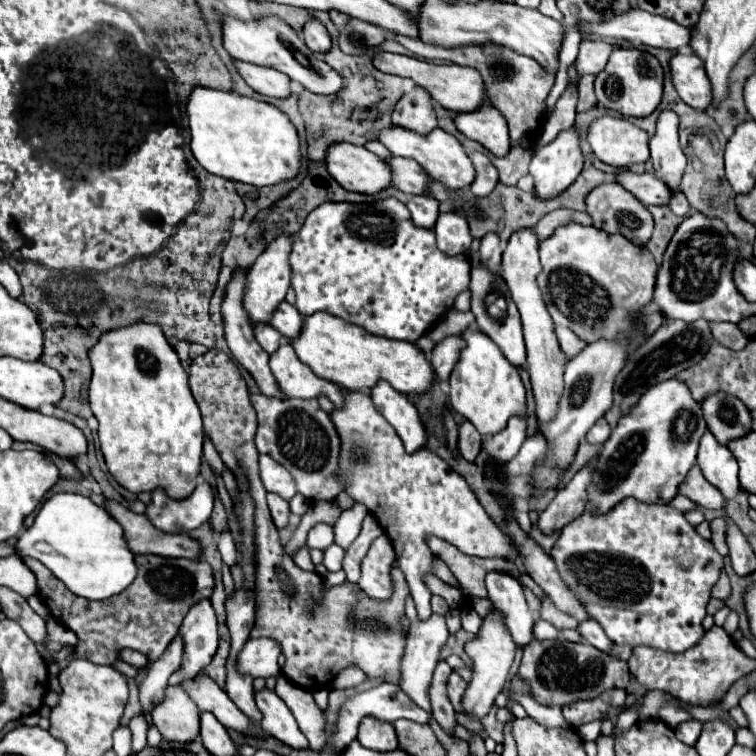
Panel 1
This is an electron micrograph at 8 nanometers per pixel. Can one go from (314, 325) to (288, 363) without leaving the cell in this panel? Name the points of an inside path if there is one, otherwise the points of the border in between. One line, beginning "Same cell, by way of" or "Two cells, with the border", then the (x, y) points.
Two cells, with the border (289, 341), (292, 347), (295, 347), (298, 359), (302, 363), (309, 365), (310, 369), (318, 377), (341, 385), (349, 390)

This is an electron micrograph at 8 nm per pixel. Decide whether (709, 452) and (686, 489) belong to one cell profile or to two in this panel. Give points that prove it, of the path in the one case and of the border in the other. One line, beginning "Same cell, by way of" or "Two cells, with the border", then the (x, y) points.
Two cells, with the border (697, 464), (700, 466), (704, 477), (714, 487), (717, 487), (727, 500)

